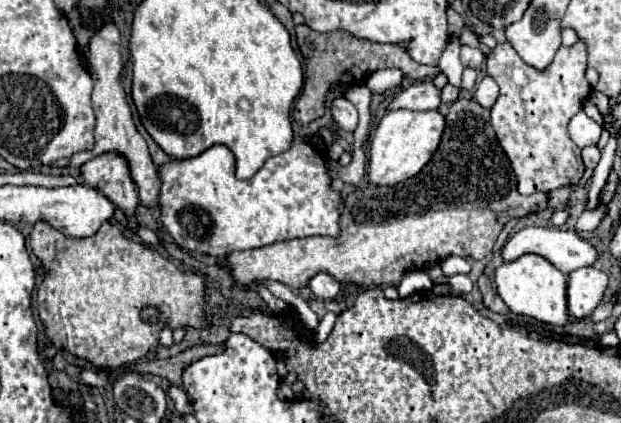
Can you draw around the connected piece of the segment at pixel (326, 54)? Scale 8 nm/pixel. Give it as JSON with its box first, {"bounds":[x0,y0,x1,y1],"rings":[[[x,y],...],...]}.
{"bounds":[294,25,440,125],"rings":[[[298,25],[296,27],[296,39],[298,39],[298,47],[300,53],[304,57],[306,63],[306,81],[304,81],[304,91],[302,97],[298,99],[298,105],[294,107],[294,121],[300,125],[306,125],[318,117],[324,115],[326,111],[326,95],[334,85],[362,85],[366,81],[366,77],[378,69],[388,69],[388,67],[406,67],[408,63],[408,79],[412,81],[422,81],[422,79],[432,79],[440,73],[440,69],[436,65],[428,67],[428,65],[420,65],[416,61],[412,61],[398,45],[380,45],[380,43],[372,43],[366,39],[356,39],[354,35],[346,33],[346,31],[332,31],[332,33],[318,33],[312,31],[308,25]]]}

